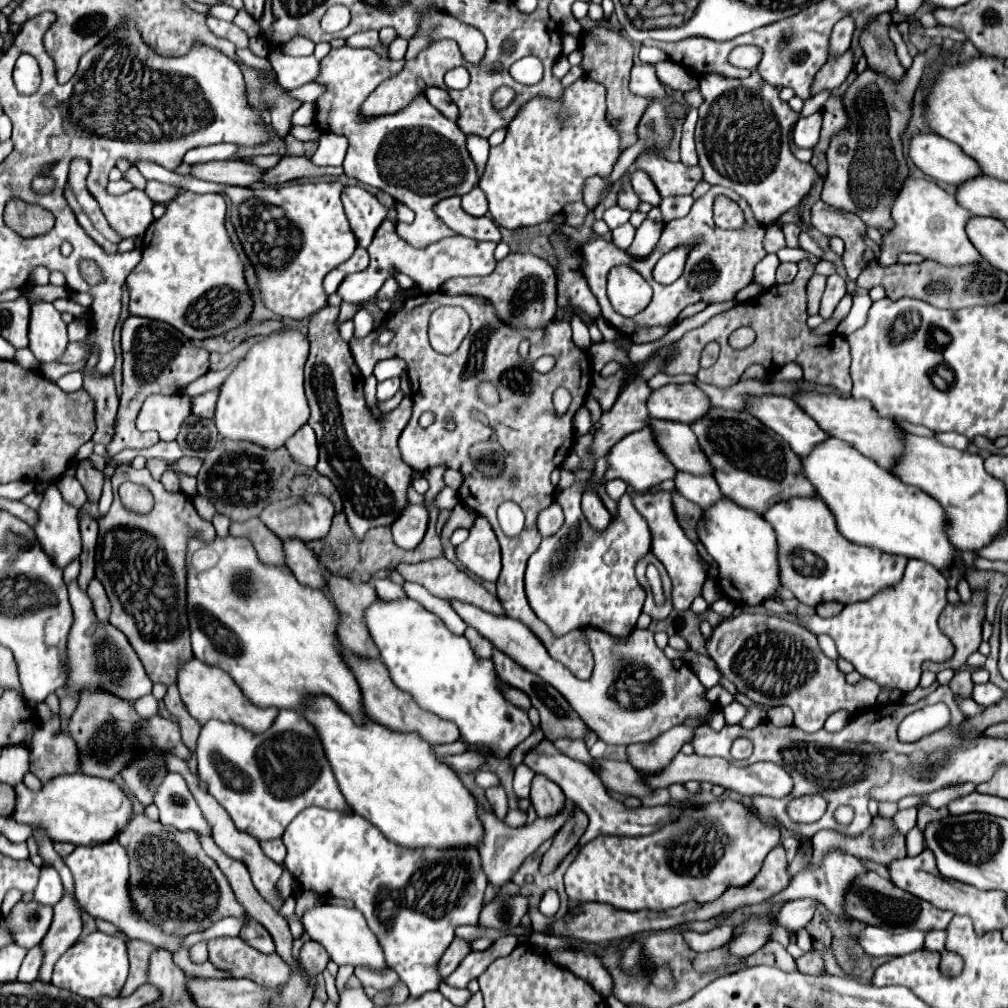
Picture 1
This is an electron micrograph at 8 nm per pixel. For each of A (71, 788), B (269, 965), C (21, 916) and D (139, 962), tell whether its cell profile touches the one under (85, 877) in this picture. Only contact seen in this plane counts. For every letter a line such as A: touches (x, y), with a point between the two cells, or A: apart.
A: touches (97, 845)
B: touches (220, 968)
C: apart
D: touches (145, 941)

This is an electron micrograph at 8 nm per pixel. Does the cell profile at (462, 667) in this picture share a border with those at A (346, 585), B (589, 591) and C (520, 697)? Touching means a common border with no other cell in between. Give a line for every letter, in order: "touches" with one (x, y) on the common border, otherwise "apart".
A: touches (368, 628)
B: apart
C: touches (509, 700)

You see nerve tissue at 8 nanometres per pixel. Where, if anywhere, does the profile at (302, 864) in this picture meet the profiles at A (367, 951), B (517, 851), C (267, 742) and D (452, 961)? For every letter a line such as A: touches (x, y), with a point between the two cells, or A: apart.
A: touches (373, 932)
B: touches (481, 866)
C: touches (317, 806)
D: touches (439, 959)

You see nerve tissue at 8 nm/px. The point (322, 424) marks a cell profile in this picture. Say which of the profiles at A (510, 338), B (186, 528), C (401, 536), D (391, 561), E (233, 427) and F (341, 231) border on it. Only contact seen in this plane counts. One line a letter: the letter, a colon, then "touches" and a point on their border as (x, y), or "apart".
A: touches (400, 434)
B: apart
C: touches (399, 515)
D: touches (365, 533)
E: touches (304, 379)
F: touches (316, 312)

